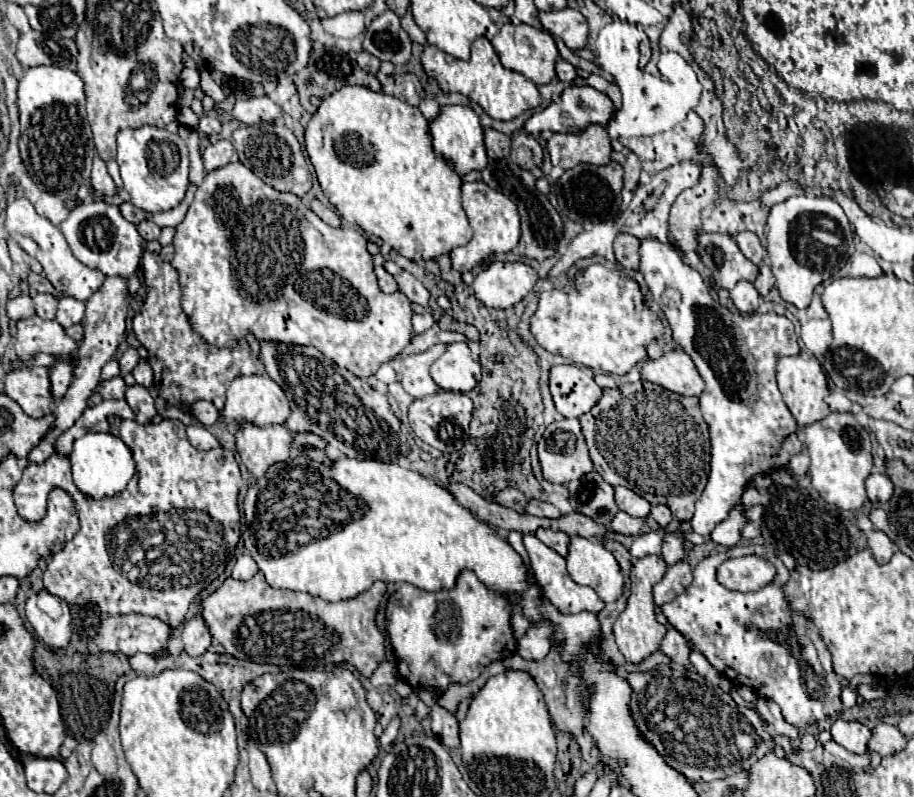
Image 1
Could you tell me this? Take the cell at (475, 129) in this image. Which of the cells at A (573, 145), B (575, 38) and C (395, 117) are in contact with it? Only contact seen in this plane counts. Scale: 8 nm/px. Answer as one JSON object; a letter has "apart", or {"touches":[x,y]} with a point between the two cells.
{"A":"apart","B":"apart","C":{"touches":[439,156]}}

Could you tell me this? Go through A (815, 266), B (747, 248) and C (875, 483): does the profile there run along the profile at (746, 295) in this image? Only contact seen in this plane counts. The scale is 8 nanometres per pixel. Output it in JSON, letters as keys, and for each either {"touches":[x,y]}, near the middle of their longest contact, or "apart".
{"A":"apart","B":"apart","C":"apart"}

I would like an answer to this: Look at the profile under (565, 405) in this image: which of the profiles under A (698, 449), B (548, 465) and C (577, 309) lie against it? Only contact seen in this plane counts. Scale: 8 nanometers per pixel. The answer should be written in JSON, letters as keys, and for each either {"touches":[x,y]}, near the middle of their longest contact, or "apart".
{"A":{"touches":[593,406]},"B":{"touches":[571,417]},"C":{"touches":[582,366]}}

